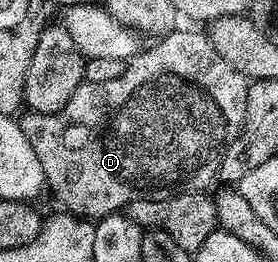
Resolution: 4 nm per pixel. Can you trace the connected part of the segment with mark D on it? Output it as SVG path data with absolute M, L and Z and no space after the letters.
M171 31L155 43L151 49L143 48L134 54L126 62L126 69L119 77L104 79L104 83L83 80L76 87L64 107L60 107L55 113L31 113L23 112L20 117L22 131L27 142L35 153L35 158L40 161L45 177L45 188L63 205L65 212L77 215L83 219L101 219L110 213L119 212L123 207L129 206L130 202L137 197L168 197L176 193L193 193L205 190L206 184L212 182L218 175L218 164L228 147L238 138L242 132L242 126L246 124L246 86L248 78L236 67L224 63L220 55L212 47L209 36L200 33L178 33Z

